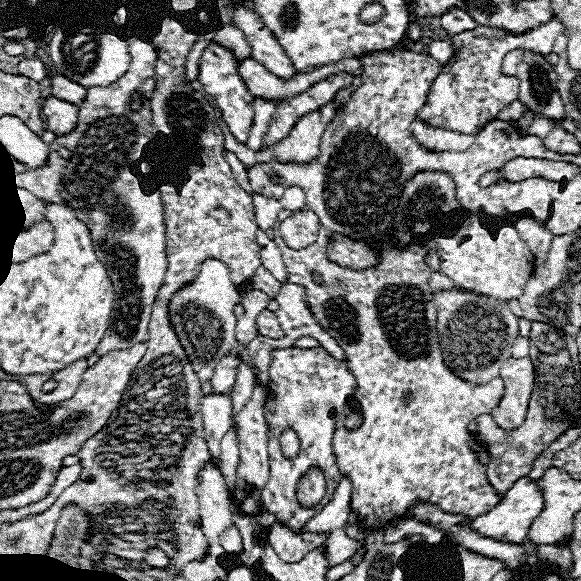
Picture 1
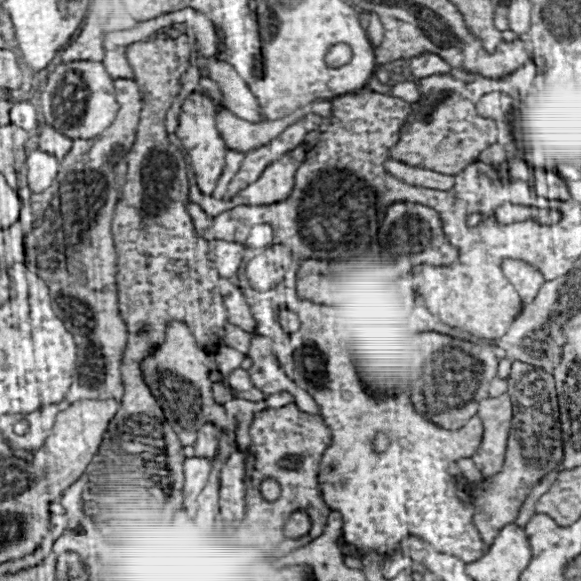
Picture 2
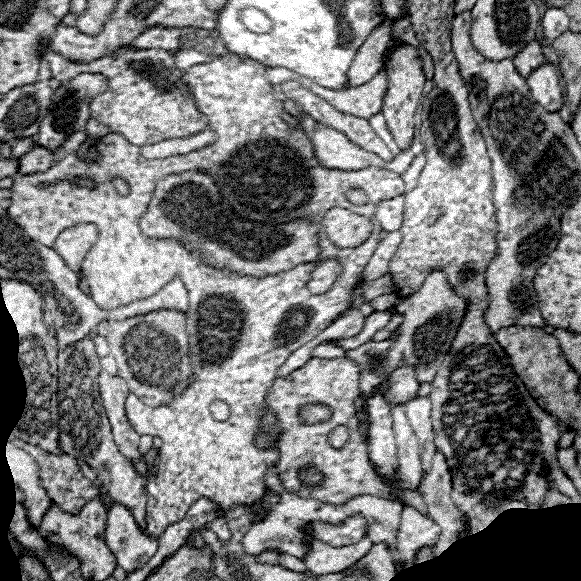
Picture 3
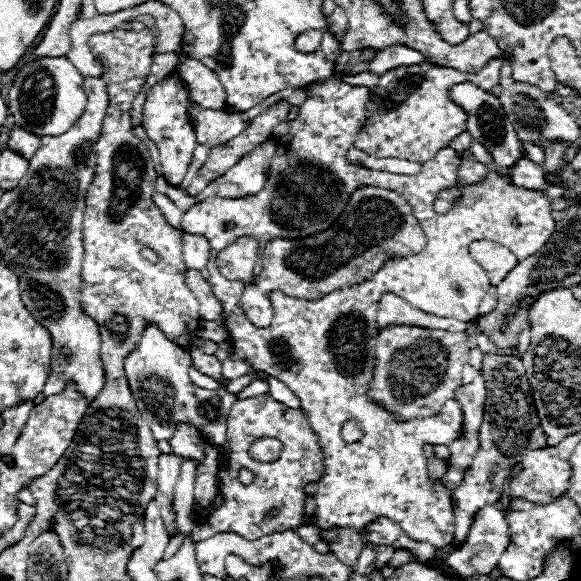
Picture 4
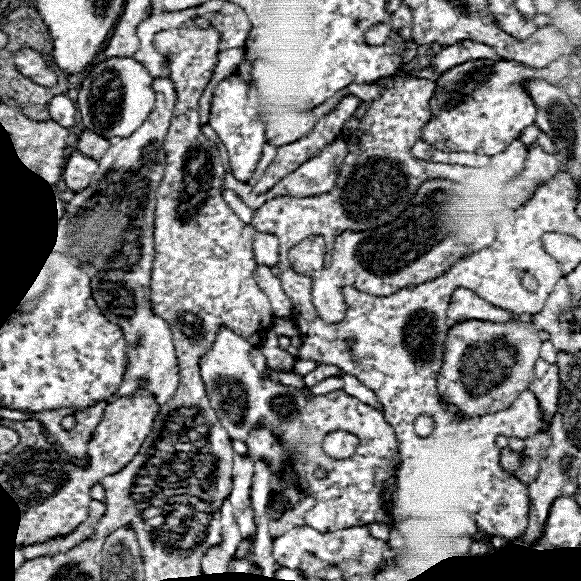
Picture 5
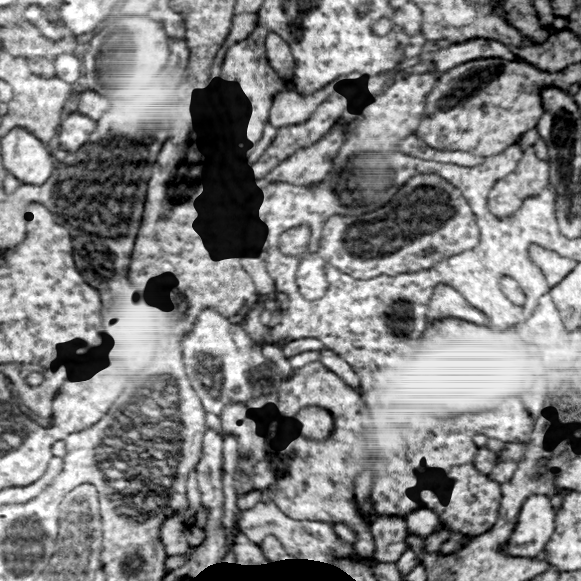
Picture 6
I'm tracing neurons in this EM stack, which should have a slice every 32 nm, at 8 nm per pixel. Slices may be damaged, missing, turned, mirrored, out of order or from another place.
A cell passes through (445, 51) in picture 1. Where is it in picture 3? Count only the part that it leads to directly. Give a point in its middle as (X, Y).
(184, 59)

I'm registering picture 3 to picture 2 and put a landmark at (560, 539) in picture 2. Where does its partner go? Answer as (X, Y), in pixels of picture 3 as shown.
(80, 528)

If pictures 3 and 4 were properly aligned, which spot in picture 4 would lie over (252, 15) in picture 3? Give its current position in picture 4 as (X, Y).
(308, 37)

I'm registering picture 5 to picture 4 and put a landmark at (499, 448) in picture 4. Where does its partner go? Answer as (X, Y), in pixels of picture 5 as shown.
(573, 439)

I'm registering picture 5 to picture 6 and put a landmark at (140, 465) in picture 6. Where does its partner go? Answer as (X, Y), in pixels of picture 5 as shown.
(176, 502)

